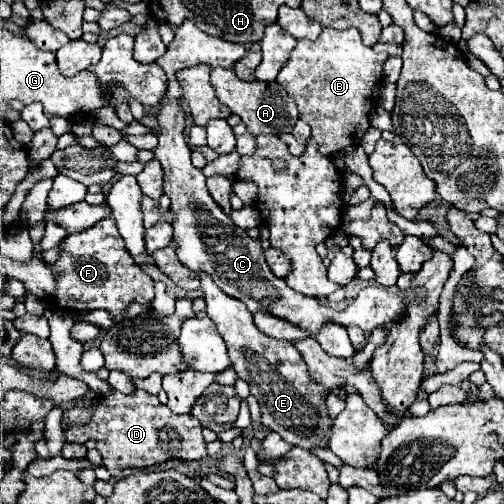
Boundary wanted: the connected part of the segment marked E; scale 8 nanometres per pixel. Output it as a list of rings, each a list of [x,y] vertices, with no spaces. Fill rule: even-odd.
[[[202,273],[198,277],[202,291],[206,293],[204,301],[208,317],[214,321],[220,337],[228,347],[232,367],[238,377],[250,385],[252,395],[260,403],[262,425],[270,431],[276,431],[286,443],[294,447],[302,447],[306,451],[314,447],[328,447],[330,429],[334,423],[326,407],[328,389],[310,377],[308,367],[294,343],[264,335],[260,329],[256,329],[252,313],[242,301],[236,301],[220,291],[208,275]]]

